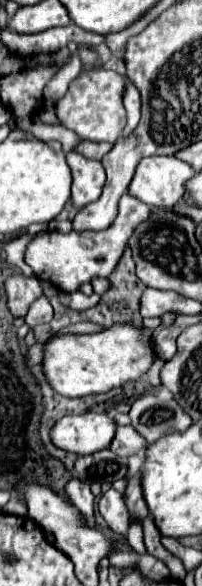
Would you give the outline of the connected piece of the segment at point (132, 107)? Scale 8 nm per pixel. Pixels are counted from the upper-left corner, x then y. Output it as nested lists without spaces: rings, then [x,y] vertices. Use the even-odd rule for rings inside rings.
[[[128,81],[128,89],[124,93],[124,107],[126,107],[126,113],[128,113],[128,123],[126,123],[122,135],[128,137],[140,121],[140,93],[130,81]]]

